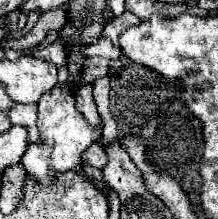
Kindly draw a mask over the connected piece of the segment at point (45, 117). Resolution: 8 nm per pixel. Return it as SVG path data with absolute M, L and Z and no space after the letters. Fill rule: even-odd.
M67 80L63 86L57 86L49 94L41 96L39 100L39 120L37 120L41 142L31 144L23 156L23 166L29 176L33 176L41 186L47 186L55 172L73 170L73 166L81 164L81 154L89 144L101 140L103 128L93 128L81 112L75 108L75 94L73 94L73 80Z

